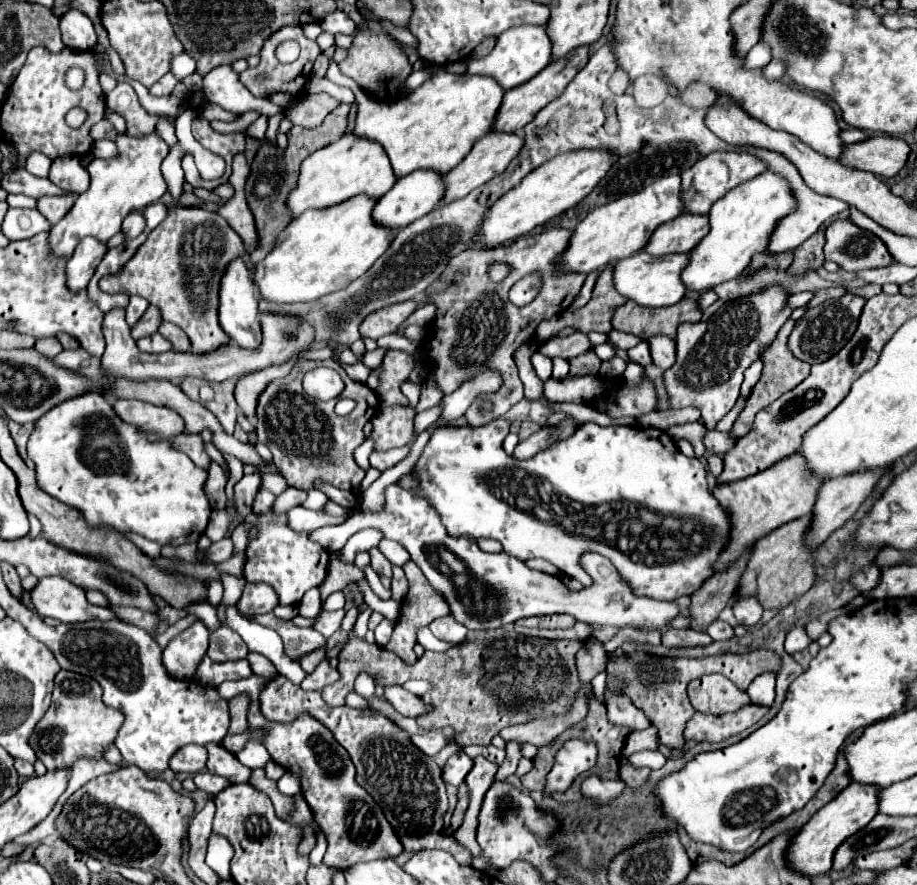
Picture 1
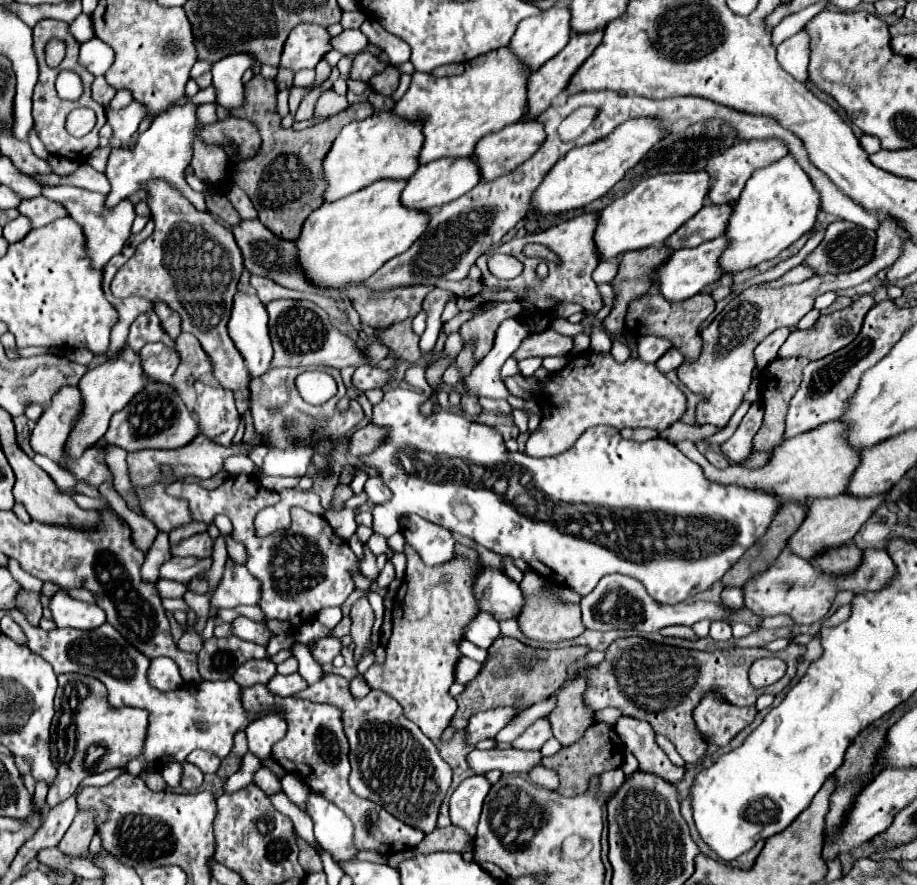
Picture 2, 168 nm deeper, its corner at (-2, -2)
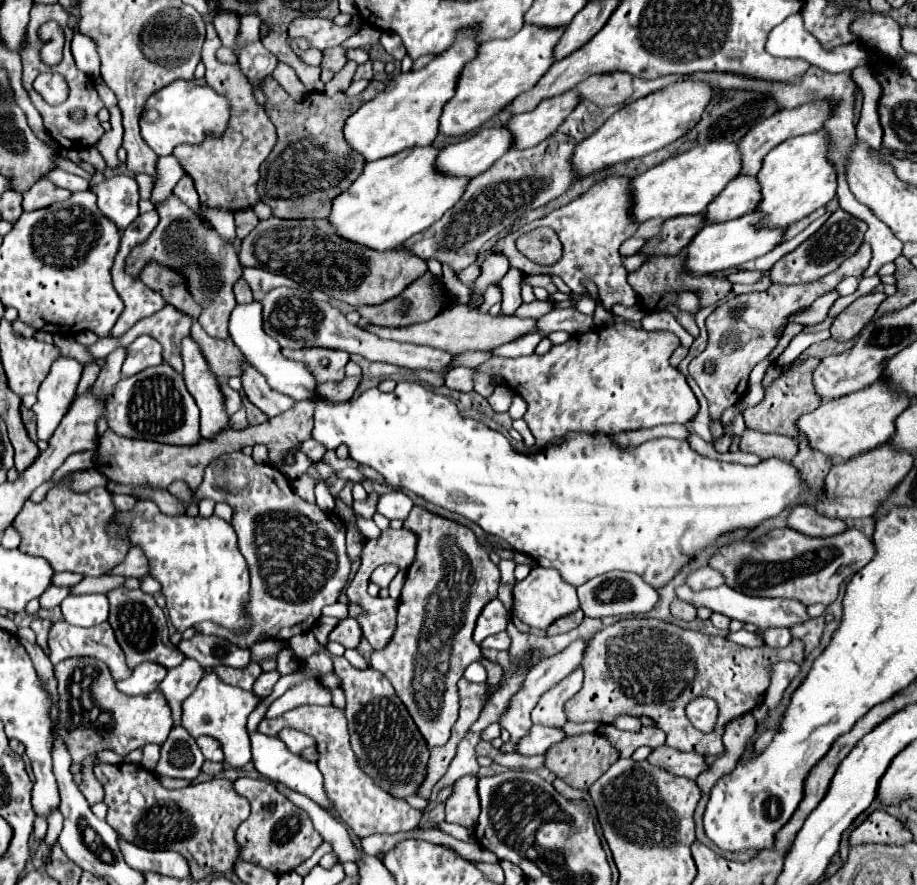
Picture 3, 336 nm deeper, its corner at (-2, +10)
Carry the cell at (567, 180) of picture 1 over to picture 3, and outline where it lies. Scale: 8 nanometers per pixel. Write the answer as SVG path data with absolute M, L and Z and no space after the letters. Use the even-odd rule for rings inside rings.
M680 80L664 90L652 92L640 100L634 100L626 104L622 110L612 114L604 126L588 136L584 142L580 142L574 150L572 164L578 174L588 176L594 172L600 172L604 168L610 168L618 162L640 158L646 154L652 154L670 142L676 142L686 132L690 132L702 118L702 112L710 104L716 88L702 80Z

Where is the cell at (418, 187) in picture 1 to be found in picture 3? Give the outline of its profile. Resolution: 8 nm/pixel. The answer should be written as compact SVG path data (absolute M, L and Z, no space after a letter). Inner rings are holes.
M506 126L482 128L468 140L446 146L436 164L438 170L452 176L478 176L512 148L512 132Z

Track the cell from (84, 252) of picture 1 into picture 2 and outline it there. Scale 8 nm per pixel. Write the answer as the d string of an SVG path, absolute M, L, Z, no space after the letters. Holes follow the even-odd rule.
M46 186L42 190L42 196L46 196L48 200L64 204L68 214L82 226L84 250L86 250L86 254L90 258L90 266L94 270L102 270L102 266L122 250L124 242L130 236L130 228L132 228L132 222L136 218L134 204L130 200L120 202L120 206L116 206L112 210L104 210L104 196L102 194L90 192L84 188L76 188L76 186L52 186L52 188Z

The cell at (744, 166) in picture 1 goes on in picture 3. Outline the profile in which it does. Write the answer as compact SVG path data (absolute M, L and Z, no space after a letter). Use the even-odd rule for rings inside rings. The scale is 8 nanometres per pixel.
M816 100L816 102L810 102L810 104L798 106L798 108L794 108L794 110L780 110L780 112L776 112L774 116L766 118L764 122L756 124L756 126L740 140L740 144L738 144L738 148L740 148L740 152L742 152L742 174L752 174L752 176L756 176L756 174L760 172L760 168L762 168L764 156L766 156L774 146L782 144L784 140L820 130L820 128L824 126L824 122L830 118L832 108L834 108L834 102L832 102L832 100Z

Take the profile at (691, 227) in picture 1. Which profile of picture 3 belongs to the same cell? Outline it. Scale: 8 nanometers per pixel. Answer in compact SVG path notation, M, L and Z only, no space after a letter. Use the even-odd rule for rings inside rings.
M738 176L734 178L708 206L704 212L708 222L724 222L724 220L734 220L740 218L752 210L756 210L760 204L760 184L756 176Z

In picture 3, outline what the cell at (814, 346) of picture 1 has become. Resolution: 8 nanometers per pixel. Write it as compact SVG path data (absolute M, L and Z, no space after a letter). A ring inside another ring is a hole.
M872 292L868 296L860 296L858 300L854 300L832 324L830 334L834 340L852 340L874 316L874 312L878 310L878 306L886 300L886 294L878 294Z

